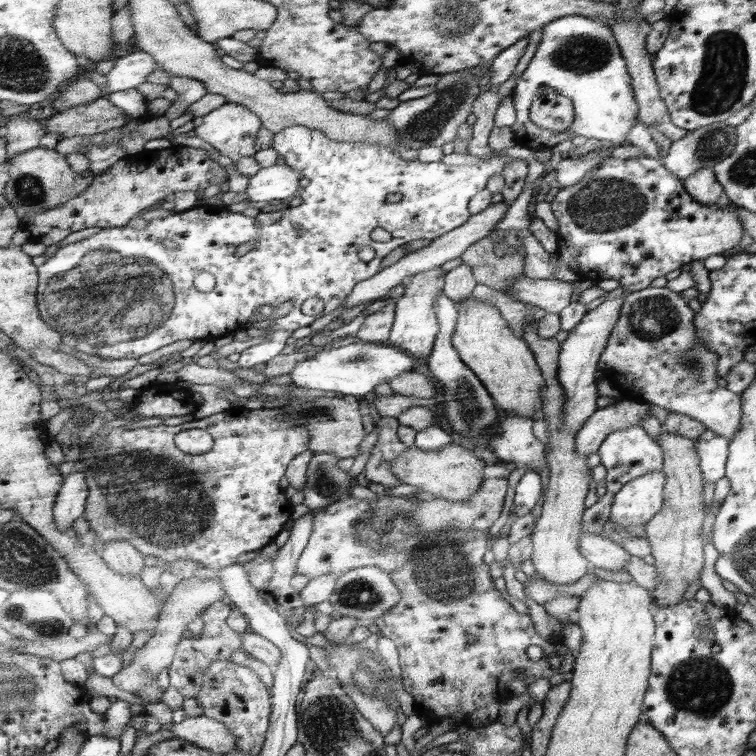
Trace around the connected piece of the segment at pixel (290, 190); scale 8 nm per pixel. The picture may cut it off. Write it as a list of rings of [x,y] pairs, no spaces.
[[[279,161],[274,166],[261,168],[261,170],[249,178],[248,188],[245,191],[250,202],[270,202],[272,200],[280,200],[284,204],[288,200],[292,200],[293,196],[298,194],[300,185],[303,185],[302,174],[292,170],[290,166],[286,166],[283,161]]]

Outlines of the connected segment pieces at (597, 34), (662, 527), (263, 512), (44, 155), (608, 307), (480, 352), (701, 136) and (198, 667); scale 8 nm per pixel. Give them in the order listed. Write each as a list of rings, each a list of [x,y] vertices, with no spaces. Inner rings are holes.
[[[572,15],[556,19],[547,27],[541,28],[542,37],[537,45],[534,56],[522,75],[517,78],[513,96],[516,109],[516,120],[511,126],[516,145],[540,151],[551,149],[560,142],[572,141],[572,138],[584,136],[587,139],[610,141],[613,147],[627,145],[627,137],[632,127],[637,123],[639,103],[635,99],[634,85],[631,83],[631,73],[627,68],[627,60],[623,57],[613,28],[602,21],[593,21],[588,17]],[[543,87],[550,87],[562,93],[573,102],[575,119],[573,124],[562,132],[554,132],[540,128],[530,115],[531,104],[539,97]]]
[[[668,431],[661,432],[658,438],[663,451],[663,469],[666,473],[666,484],[663,497],[666,502],[654,519],[645,524],[646,537],[651,544],[651,554],[655,558],[659,576],[657,587],[652,591],[654,604],[659,607],[676,606],[681,600],[686,588],[695,580],[701,578],[705,565],[705,552],[701,533],[702,523],[706,517],[704,511],[704,496],[702,469],[698,453],[695,449],[695,439],[691,439]]]
[[[244,406],[229,408],[226,411],[212,414],[211,416],[202,418],[202,420],[194,419],[191,422],[184,422],[179,426],[164,426],[159,425],[150,426],[150,428],[136,428],[136,430],[124,430],[124,428],[108,428],[108,432],[102,432],[102,429],[94,430],[88,438],[78,439],[79,448],[79,461],[77,462],[77,468],[84,473],[86,484],[88,485],[88,498],[85,504],[84,518],[88,522],[88,526],[91,530],[96,532],[96,536],[104,542],[104,546],[110,542],[110,540],[128,540],[128,542],[146,554],[146,556],[156,556],[156,558],[164,558],[169,564],[176,560],[190,561],[195,560],[206,568],[212,570],[220,570],[228,566],[236,565],[238,556],[244,553],[254,552],[254,550],[263,549],[266,544],[270,544],[276,534],[282,530],[282,526],[290,520],[290,512],[292,512],[296,506],[290,506],[282,488],[280,488],[280,478],[284,476],[284,472],[287,472],[287,468],[290,466],[292,459],[296,456],[302,455],[304,451],[307,451],[310,447],[311,436],[306,428],[302,426],[296,426],[296,424],[290,424],[290,422],[284,422],[281,414],[282,409],[267,409],[265,407],[261,409],[245,409]],[[190,428],[200,428],[200,430],[206,430],[213,438],[213,447],[210,452],[206,454],[186,454],[175,445],[175,436],[182,430],[189,430]]]
[[[40,147],[10,158],[6,168],[8,168],[10,180],[8,180],[3,194],[7,203],[10,203],[18,215],[20,229],[22,225],[30,225],[32,217],[36,217],[48,209],[64,205],[71,199],[76,199],[93,182],[93,176],[88,171],[83,175],[75,175],[62,153]]]
[[[625,292],[622,296],[612,300],[605,300],[594,310],[589,310],[582,318],[580,325],[570,331],[565,338],[565,342],[559,352],[559,381],[564,387],[567,402],[564,409],[564,424],[562,429],[576,433],[582,428],[584,422],[596,412],[599,407],[596,405],[598,395],[597,383],[594,374],[599,369],[599,360],[602,351],[607,345],[611,330],[615,327],[625,296],[630,294]]]
[[[470,295],[455,302],[455,308],[457,315],[451,345],[459,359],[483,382],[498,410],[533,418],[535,410],[542,410],[546,381],[527,341],[508,324],[500,309],[489,302],[477,301]]]
[[[725,121],[712,123],[706,127],[690,131],[684,138],[674,141],[668,155],[663,158],[662,164],[683,182],[696,170],[712,168],[721,160],[730,157],[735,145],[736,127],[726,124]]]
[[[223,601],[215,602],[209,606],[202,615],[204,626],[200,638],[185,637],[176,645],[176,653],[168,670],[170,686],[176,688],[185,698],[198,697],[198,691],[202,687],[202,673],[216,661],[228,661],[233,652],[242,650],[242,638],[234,630],[230,629],[226,621],[233,613],[234,608]]]

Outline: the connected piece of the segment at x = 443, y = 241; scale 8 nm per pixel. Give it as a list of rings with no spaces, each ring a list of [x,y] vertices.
[[[502,203],[491,205],[489,208],[486,208],[486,210],[482,210],[480,214],[472,214],[468,220],[463,221],[461,227],[456,228],[454,231],[447,232],[446,235],[442,235],[438,239],[434,239],[428,246],[407,253],[396,263],[385,267],[379,274],[360,283],[351,295],[347,297],[345,308],[352,308],[360,303],[369,305],[376,300],[386,298],[386,294],[388,294],[392,288],[397,285],[408,284],[414,274],[420,274],[420,272],[426,272],[428,269],[442,266],[442,264],[448,262],[448,260],[461,256],[471,244],[486,237],[490,230],[495,230],[494,227],[498,225],[498,221],[502,220],[508,208],[510,207]]]

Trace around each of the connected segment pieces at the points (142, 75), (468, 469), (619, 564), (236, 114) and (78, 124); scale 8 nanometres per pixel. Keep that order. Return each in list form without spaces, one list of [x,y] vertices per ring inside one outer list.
[[[132,52],[114,59],[113,68],[108,72],[108,93],[135,89],[146,82],[149,74],[159,68],[156,59],[147,52]]]
[[[452,442],[444,448],[424,452],[416,446],[407,447],[396,460],[391,462],[390,470],[404,484],[412,484],[420,492],[428,492],[444,500],[460,502],[472,498],[483,486],[486,463],[473,451]]]
[[[582,534],[579,551],[596,568],[618,572],[627,566],[631,554],[617,542],[601,535]]]
[[[234,104],[222,105],[204,116],[199,116],[193,120],[193,123],[195,124],[193,129],[196,136],[208,142],[222,155],[232,159],[235,166],[238,160],[242,160],[242,157],[254,156],[257,152],[256,136],[258,136],[258,131],[263,126],[258,115],[250,112],[244,106]]]
[[[97,98],[94,102],[57,110],[52,117],[46,117],[48,132],[55,132],[65,138],[98,135],[101,132],[120,128],[127,122],[125,112],[110,99]]]

